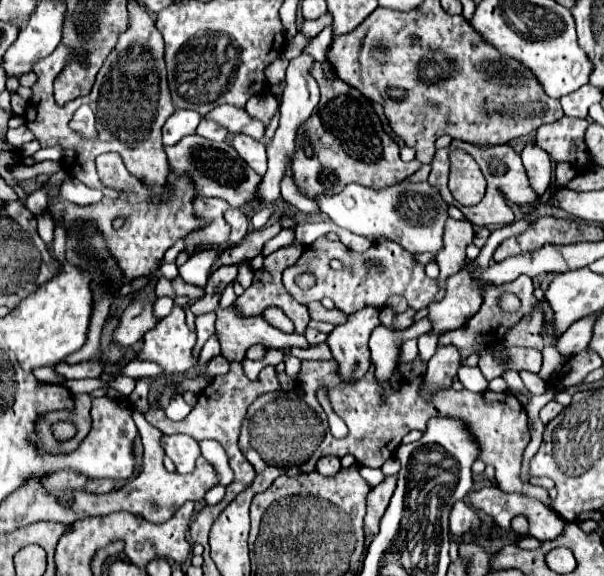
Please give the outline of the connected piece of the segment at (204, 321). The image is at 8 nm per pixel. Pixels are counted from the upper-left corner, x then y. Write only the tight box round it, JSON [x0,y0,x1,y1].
[195,312,215,356]

